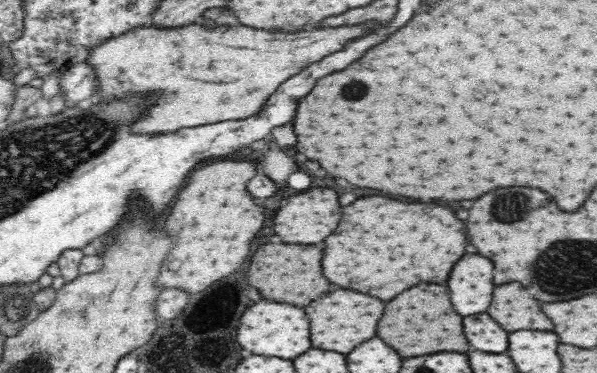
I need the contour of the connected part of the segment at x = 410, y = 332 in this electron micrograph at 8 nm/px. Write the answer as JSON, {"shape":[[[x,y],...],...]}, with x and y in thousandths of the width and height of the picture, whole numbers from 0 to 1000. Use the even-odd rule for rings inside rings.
{"shape":[[[698,764],[672,791],[665,791],[658,807],[645,812],[645,839],[638,845],[631,866],[631,898],[652,920],[672,957],[702,957],[702,952],[725,952],[739,941],[752,946],[779,946],[786,936],[786,920],[772,882],[772,855],[752,807],[749,769],[742,764]],[[725,855],[739,855],[725,861]]]}

